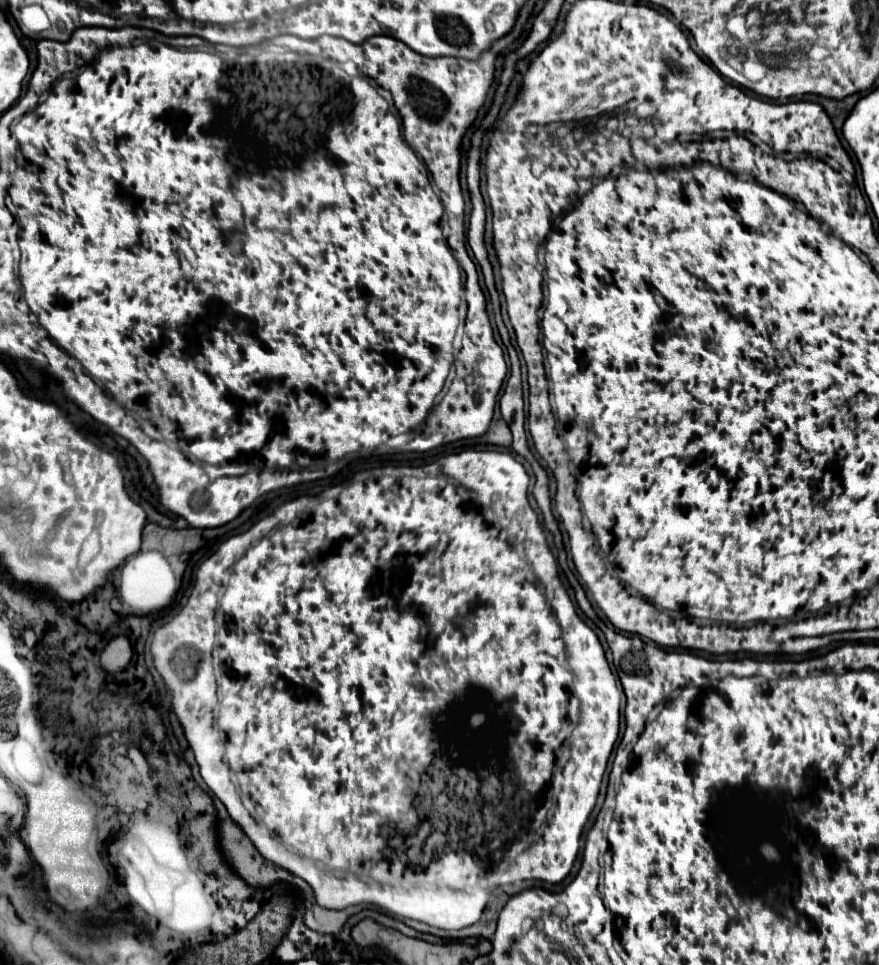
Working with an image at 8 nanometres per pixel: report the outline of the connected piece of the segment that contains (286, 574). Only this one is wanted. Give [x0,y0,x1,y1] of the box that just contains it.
[145,448,622,935]

